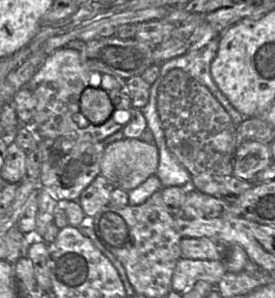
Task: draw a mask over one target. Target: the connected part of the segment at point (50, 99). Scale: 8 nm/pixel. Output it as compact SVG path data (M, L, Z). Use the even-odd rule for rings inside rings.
M67 46L47 56L45 62L26 83L25 87L36 100L33 129L38 139L64 137L68 140L103 142L130 120L132 108L126 80L115 73L103 73L91 68L78 50ZM86 87L101 88L107 92L114 106L110 118L102 124L91 123L80 110L80 98Z

